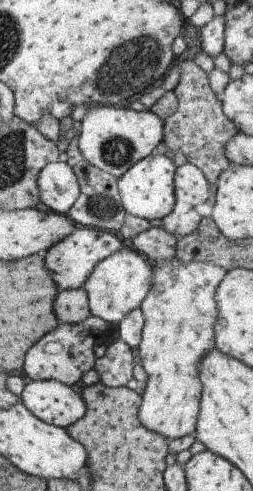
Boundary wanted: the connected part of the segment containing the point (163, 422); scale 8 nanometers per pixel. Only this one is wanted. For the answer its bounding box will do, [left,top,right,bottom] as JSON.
[138,258,226,442]

